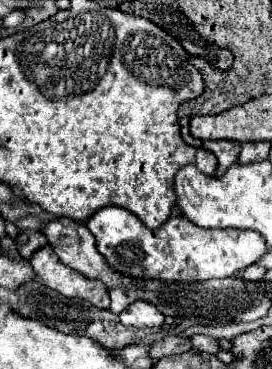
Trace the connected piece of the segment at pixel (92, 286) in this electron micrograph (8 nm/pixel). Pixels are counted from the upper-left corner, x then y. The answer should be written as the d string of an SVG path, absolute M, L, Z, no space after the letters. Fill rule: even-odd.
M48 246L40 248L40 252L36 252L36 256L32 256L30 264L36 272L36 278L40 282L44 282L48 288L58 290L60 294L64 294L68 298L82 298L82 300L88 300L90 304L96 304L98 308L108 308L110 298L108 298L106 286L92 282L92 280L84 278L82 274L78 274L76 270L68 268L52 252L52 248L48 248Z

